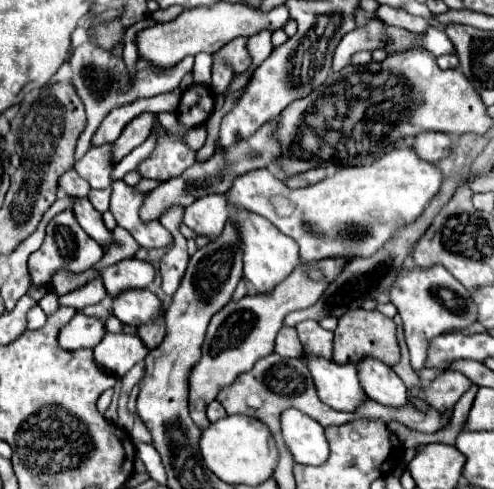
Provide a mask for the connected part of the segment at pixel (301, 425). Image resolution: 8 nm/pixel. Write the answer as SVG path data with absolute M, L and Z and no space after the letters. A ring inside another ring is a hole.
M295 408L281 412L281 434L297 464L321 466L327 460L329 444L323 426L303 412L297 412Z

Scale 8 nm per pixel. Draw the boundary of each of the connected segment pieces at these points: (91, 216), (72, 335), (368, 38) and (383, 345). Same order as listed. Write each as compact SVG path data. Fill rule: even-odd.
M73 198L73 214L79 222L79 226L93 238L97 240L103 248L111 244L111 232L105 228L101 214L89 204L89 198Z
M77 312L71 322L61 330L59 344L65 350L77 350L77 348L95 348L97 342L105 336L105 320L93 318Z
M371 16L363 28L355 28L353 32L345 34L333 54L333 72L339 72L351 62L351 56L359 50L387 50L385 38L385 22L379 16Z
M349 310L339 318L335 338L333 338L333 360L337 364L347 364L347 362L359 362L365 356L373 356L387 366L393 366L399 362L399 346L395 340L395 322L387 316L383 316L379 310Z

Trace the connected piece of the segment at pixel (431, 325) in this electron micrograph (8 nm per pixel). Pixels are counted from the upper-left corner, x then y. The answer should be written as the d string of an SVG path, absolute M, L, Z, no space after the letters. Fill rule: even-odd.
M441 266L415 270L401 268L397 280L389 288L389 300L391 304L395 304L403 320L403 334L411 354L413 370L421 370L425 366L429 340L443 332L463 330L469 324L477 322L477 306L471 298L471 292L465 286L461 286L459 280L455 280L455 276L447 268Z

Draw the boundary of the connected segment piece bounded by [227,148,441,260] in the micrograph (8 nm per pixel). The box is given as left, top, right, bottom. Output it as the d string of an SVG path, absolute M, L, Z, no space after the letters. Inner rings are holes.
M393 148L371 166L366 166L363 155L359 164L343 166L335 176L297 190L287 188L269 170L253 170L235 180L227 200L269 218L273 226L299 244L301 260L331 256L367 258L391 238L399 222L409 224L417 220L439 186L441 172L437 166L419 160L411 148Z

